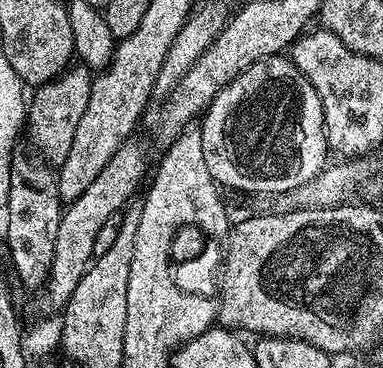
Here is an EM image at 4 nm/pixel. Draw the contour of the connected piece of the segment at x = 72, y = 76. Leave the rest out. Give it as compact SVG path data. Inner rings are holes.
M72 66L50 82L39 85L33 91L36 92L33 96L31 93L26 104L26 136L28 132L29 142L49 165L58 166L66 162L66 154L70 154L70 146L74 142L74 133L78 131L78 122L90 102L93 79L93 69Z

